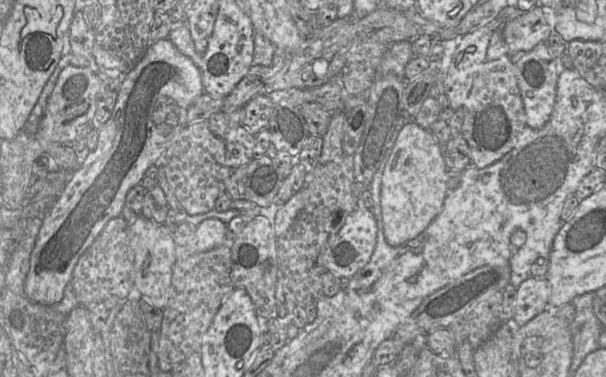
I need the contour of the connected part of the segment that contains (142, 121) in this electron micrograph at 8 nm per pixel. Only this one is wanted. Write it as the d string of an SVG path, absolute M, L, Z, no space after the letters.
M161 39L151 42L137 65L123 76L119 88L117 101L111 117L98 130L99 136L96 148L89 152L86 159L79 165L77 169L71 172L70 178L66 183L64 190L58 198L57 202L50 209L50 211L42 217L42 224L39 229L29 260L29 271L24 285L24 294L26 297L34 302L38 302L43 305L56 305L62 300L66 286L72 282L73 271L79 258L100 235L109 220L115 217L122 216L127 193L131 188L141 183L149 167L156 165L157 161L164 154L164 152L170 146L173 140L177 137L181 129L187 124L188 108L202 94L204 94L204 88L202 84L201 71L199 70L199 68L196 67L195 64L188 57L180 53L170 40Z

